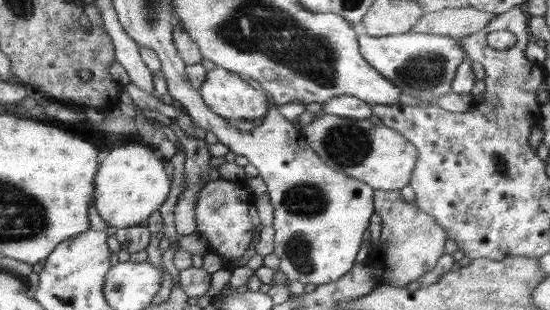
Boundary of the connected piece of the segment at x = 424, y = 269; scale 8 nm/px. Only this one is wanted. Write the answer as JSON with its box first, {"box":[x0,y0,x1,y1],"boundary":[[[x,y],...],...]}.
{"box":[365,190,448,288],"boundary":[[[375,190],[374,212],[381,216],[380,243],[365,262],[373,268],[377,287],[390,285],[407,288],[409,283],[429,275],[444,254],[448,239],[445,229],[430,214],[419,210],[415,203],[404,201],[399,190]]]}

